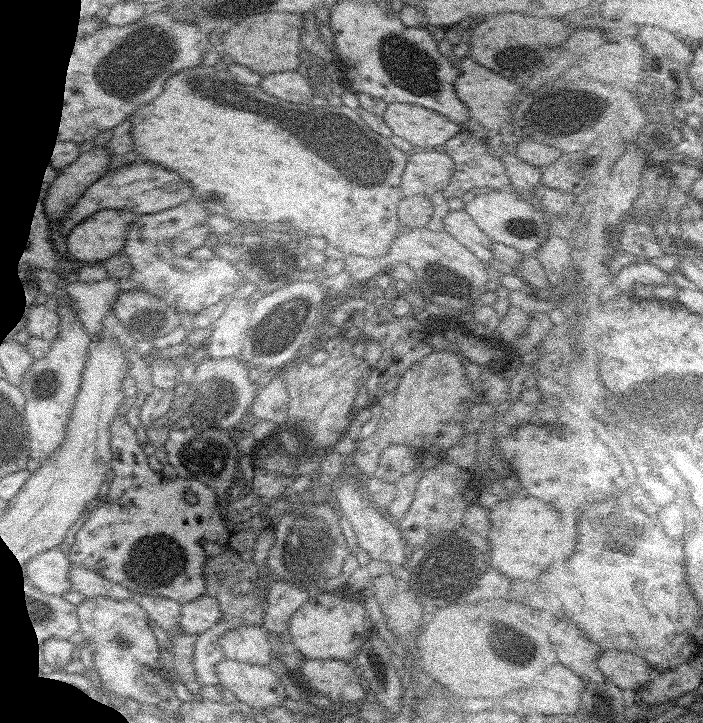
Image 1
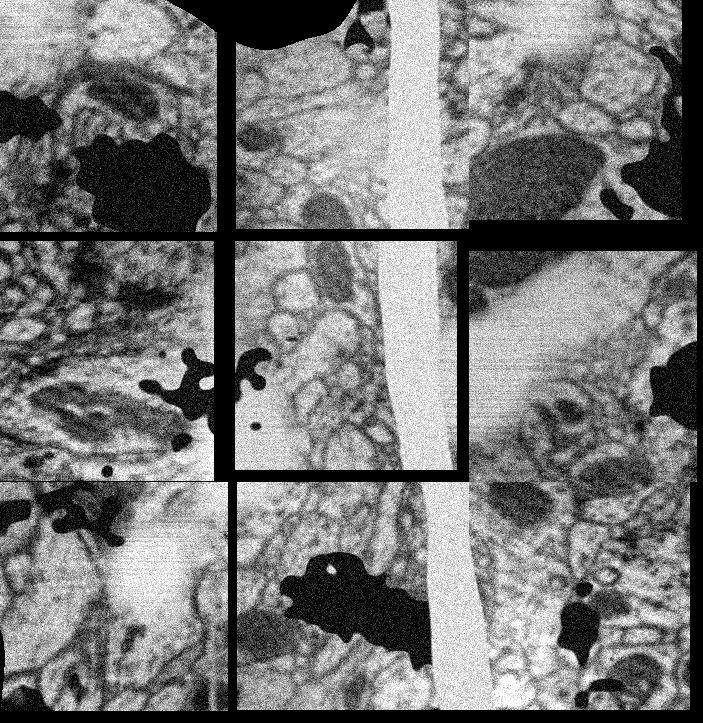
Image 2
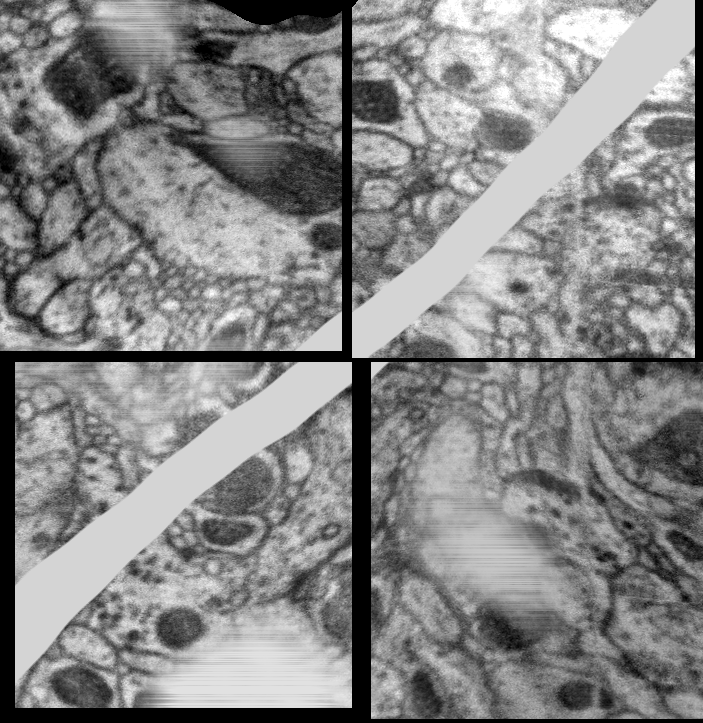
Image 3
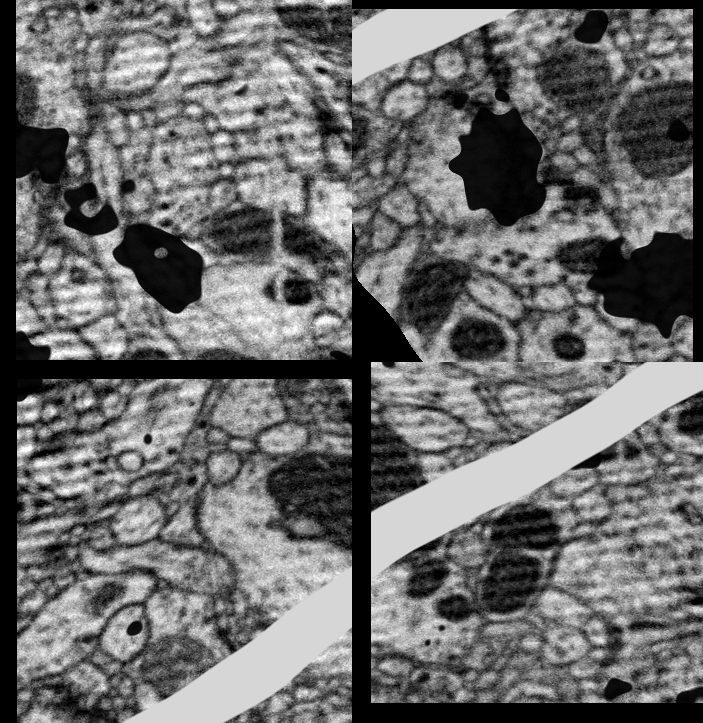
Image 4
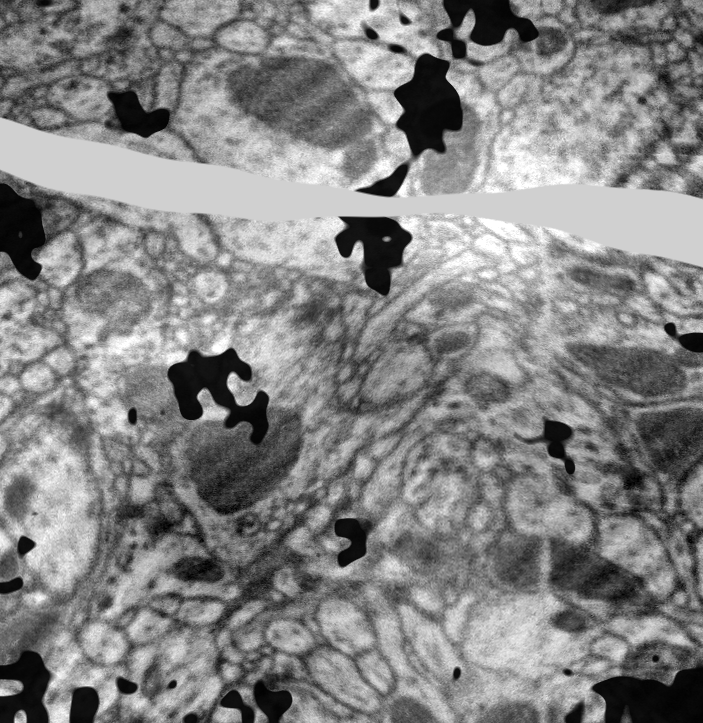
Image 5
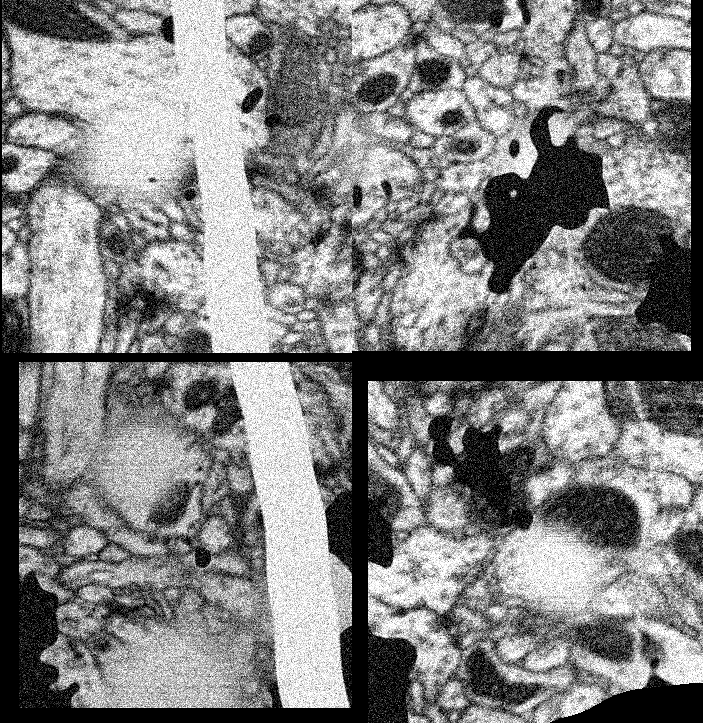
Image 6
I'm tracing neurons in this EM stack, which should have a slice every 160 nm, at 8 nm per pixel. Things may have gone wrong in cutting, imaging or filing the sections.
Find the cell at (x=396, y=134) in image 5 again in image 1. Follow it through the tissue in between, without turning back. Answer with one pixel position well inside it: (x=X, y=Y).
(x=414, y=212)

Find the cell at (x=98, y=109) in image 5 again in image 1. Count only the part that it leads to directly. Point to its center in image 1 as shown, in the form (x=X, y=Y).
(x=71, y=182)

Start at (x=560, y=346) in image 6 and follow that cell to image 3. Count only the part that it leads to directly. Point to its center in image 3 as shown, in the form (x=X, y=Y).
(x=581, y=598)

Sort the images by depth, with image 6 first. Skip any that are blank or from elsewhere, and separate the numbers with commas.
6, 1, 3, 2, 4, 5

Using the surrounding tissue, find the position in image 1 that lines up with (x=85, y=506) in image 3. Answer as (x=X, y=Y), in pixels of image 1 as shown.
(x=108, y=473)

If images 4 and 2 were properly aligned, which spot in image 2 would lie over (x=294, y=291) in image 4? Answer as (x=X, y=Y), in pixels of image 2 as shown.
(x=200, y=700)

